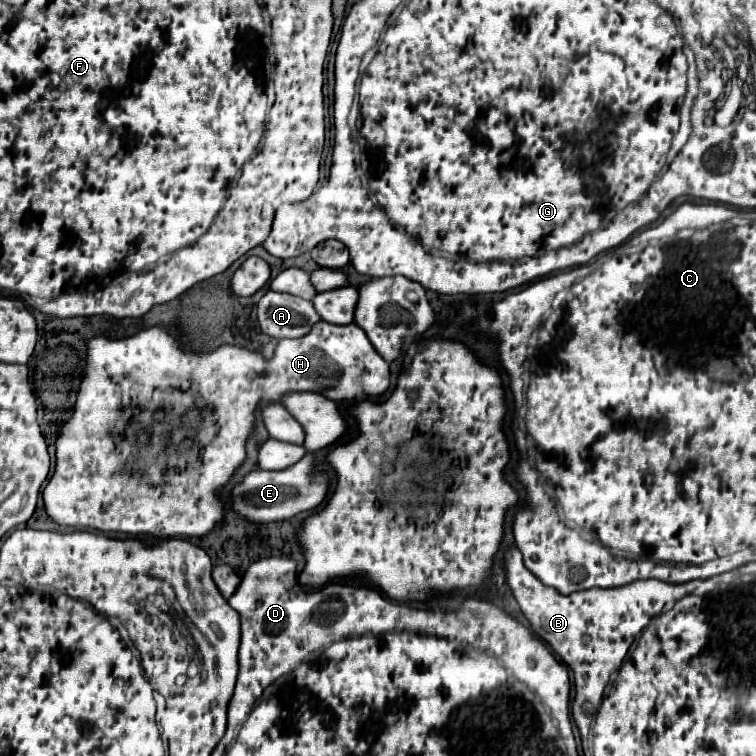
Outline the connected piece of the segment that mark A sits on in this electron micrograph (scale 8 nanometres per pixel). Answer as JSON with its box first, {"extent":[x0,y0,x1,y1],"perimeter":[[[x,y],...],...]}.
{"extent":[258,291,320,339],"perimeter":[[[266,291],[258,303],[260,329],[274,339],[304,337],[316,321],[320,319],[310,301],[288,293]]]}

